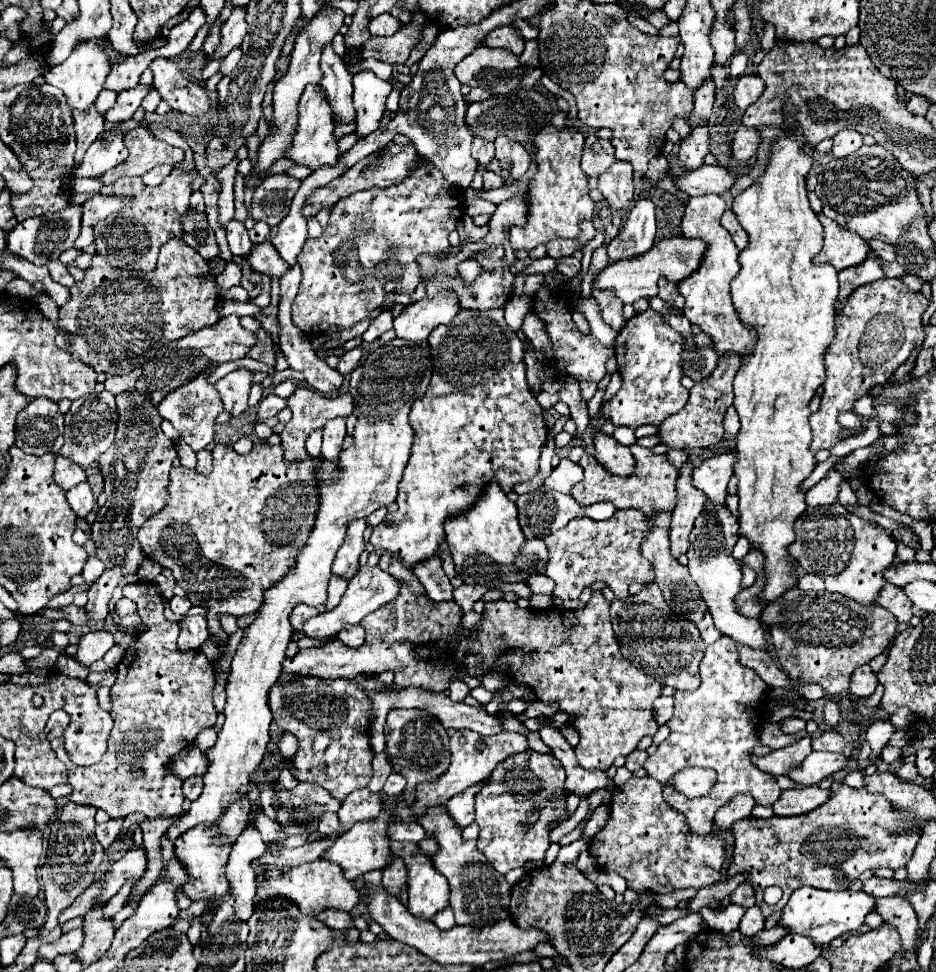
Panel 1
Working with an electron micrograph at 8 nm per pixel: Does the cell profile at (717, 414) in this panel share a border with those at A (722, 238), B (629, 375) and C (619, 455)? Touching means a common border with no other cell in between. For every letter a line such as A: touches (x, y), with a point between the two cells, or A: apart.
A: touches (731, 355)
B: touches (677, 411)
C: apart

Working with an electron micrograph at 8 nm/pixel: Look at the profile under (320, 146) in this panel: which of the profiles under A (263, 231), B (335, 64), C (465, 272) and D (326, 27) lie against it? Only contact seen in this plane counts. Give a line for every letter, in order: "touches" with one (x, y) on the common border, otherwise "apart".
A: apart
B: touches (325, 96)
C: apart
D: touches (297, 115)

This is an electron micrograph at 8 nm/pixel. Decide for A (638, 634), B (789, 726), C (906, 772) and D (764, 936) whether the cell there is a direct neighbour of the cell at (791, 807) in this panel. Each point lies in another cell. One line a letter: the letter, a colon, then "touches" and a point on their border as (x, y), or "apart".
A: apart
B: apart
C: apart
D: apart

